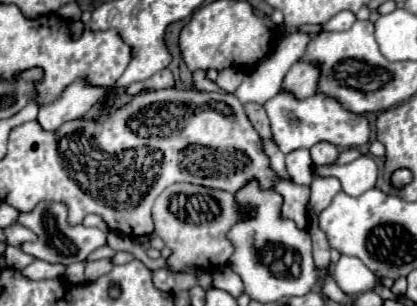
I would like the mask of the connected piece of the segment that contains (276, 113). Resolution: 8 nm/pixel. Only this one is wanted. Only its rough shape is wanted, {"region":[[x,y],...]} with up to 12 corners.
{"region":[[281,89],[263,107],[283,153],[369,143],[367,117],[335,97]]}

